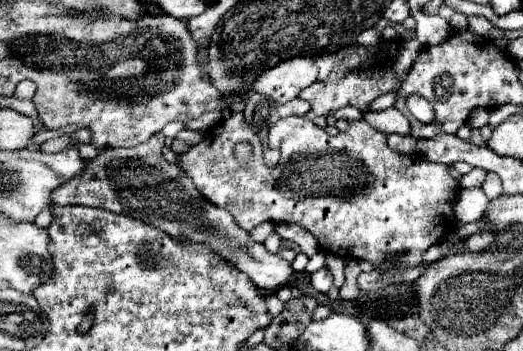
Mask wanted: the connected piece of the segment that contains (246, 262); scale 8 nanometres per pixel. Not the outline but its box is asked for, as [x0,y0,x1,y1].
[54,135,294,291]

